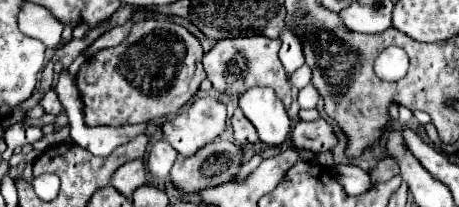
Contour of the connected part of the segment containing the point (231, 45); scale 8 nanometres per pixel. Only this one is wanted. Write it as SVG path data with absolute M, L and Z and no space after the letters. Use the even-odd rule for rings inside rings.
M252 35L252 37L240 37L240 39L220 39L208 53L204 53L204 71L214 87L216 93L228 95L238 99L248 91L250 87L270 87L282 99L284 107L288 109L292 103L292 85L288 81L286 69L282 67L278 59L280 41L278 39L266 39L264 35ZM238 59L244 59L246 71L234 73L234 65Z

